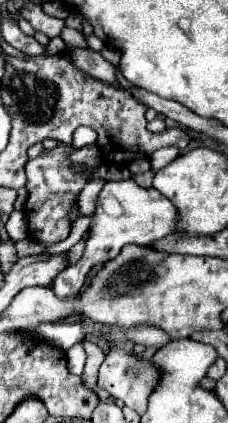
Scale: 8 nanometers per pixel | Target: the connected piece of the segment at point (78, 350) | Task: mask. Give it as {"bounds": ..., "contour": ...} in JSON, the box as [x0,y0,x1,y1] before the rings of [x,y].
{"bounds":[66,345,84,369],"contour":[[[82,345],[70,347],[70,349],[66,351],[66,355],[68,355],[68,367],[70,367],[70,369],[72,369],[72,365],[84,365],[84,361],[82,361],[82,355],[84,355]]]}

